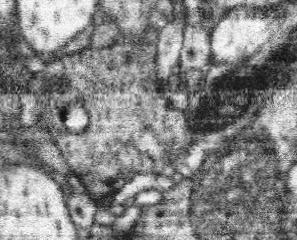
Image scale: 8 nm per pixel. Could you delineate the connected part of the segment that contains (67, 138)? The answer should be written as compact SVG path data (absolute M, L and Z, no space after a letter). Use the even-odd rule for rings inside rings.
M151 23L146 31L146 34L144 35L144 38L141 40L133 40L131 37L125 37L124 39L120 39L107 47L86 49L82 52L75 52L73 55L63 54L60 58L47 59L46 66L44 70L42 70L43 75L41 78L43 78L46 84L51 82L51 84L63 84L63 86L65 86L65 72L68 72L70 75L68 79L71 83L71 88L68 93L68 97L66 98L66 96L62 96L62 98L59 98L59 96L51 96L49 100L52 104L55 104L55 106L49 106L48 108L45 107L43 111L43 118L49 118L49 120L51 120L50 134L53 138L53 142L55 142L55 144L57 144L57 148L61 150L61 154L63 158L65 158L65 162L67 162L69 165L69 170L73 172L77 178L79 178L79 180L84 184L88 195L95 201L103 200L103 198L107 198L107 196L113 196L116 192L119 192L119 190L121 190L121 188L123 188L127 182L133 180L133 176L135 176L135 174L139 174L139 172L146 172L147 174L150 172L153 172L153 174L161 174L163 168L169 164L169 159L167 159L165 156L173 159L173 166L176 169L176 164L174 164L174 162L177 159L177 156L179 156L179 154L184 154L187 150L187 146L193 142L193 133L191 133L191 127L189 127L189 121L187 121L187 116L185 116L185 113L181 112L181 110L171 108L160 93L161 88L160 84L157 83L158 80L156 79L156 72L154 69L156 67L156 42L158 41L159 32L160 26L155 26ZM73 99L80 101L83 104L83 107L85 107L85 110L87 110L89 113L89 124L83 130L81 130L81 132L76 133L67 129L67 126L65 126L65 123L63 122L65 108Z

